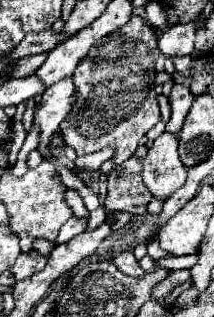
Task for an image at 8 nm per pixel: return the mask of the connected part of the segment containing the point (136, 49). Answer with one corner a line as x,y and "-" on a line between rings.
132,16
126,26
100,38
72,72
76,100
70,114
60,124
66,146
74,148
78,156
114,148
114,166
126,162
132,150
138,148
140,138
162,120
154,90
158,54
156,36
150,24
140,16

